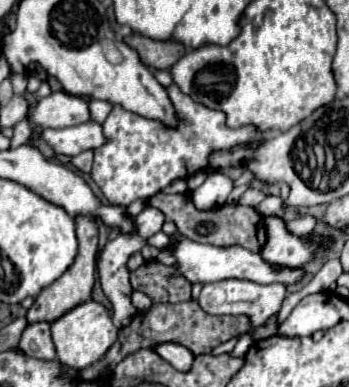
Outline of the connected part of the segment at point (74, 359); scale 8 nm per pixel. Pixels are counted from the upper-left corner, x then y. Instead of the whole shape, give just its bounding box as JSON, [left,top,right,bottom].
[51,300,117,370]

